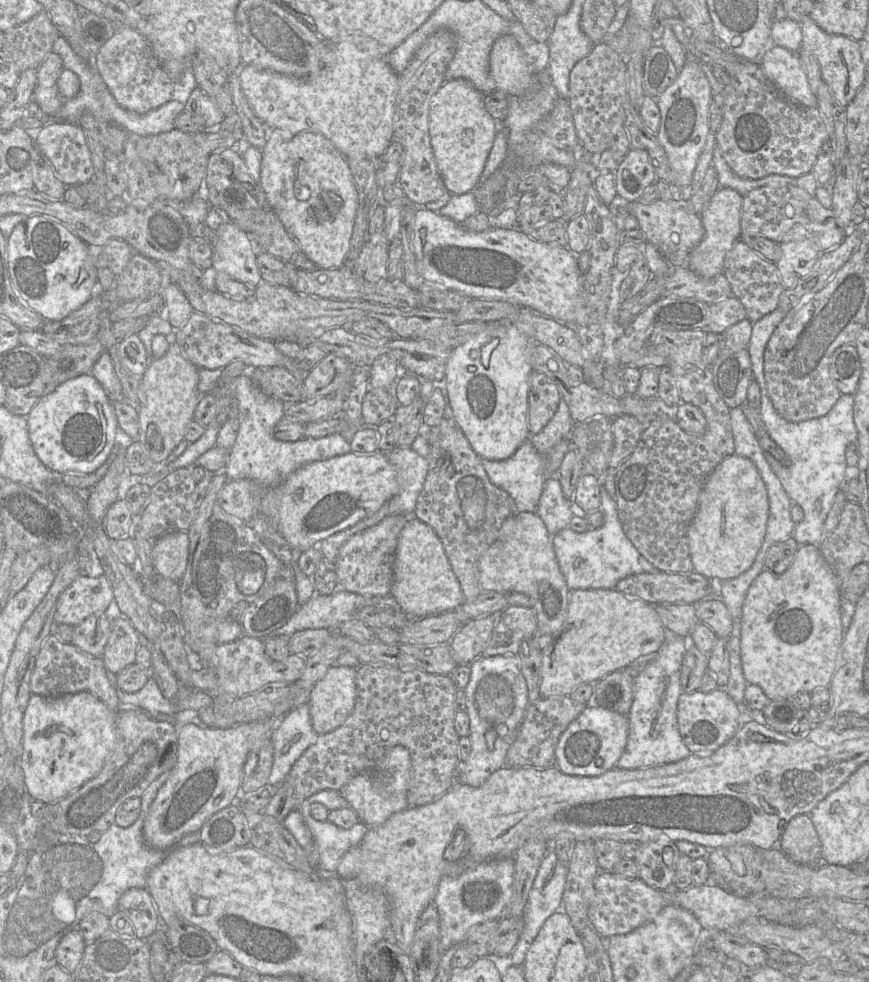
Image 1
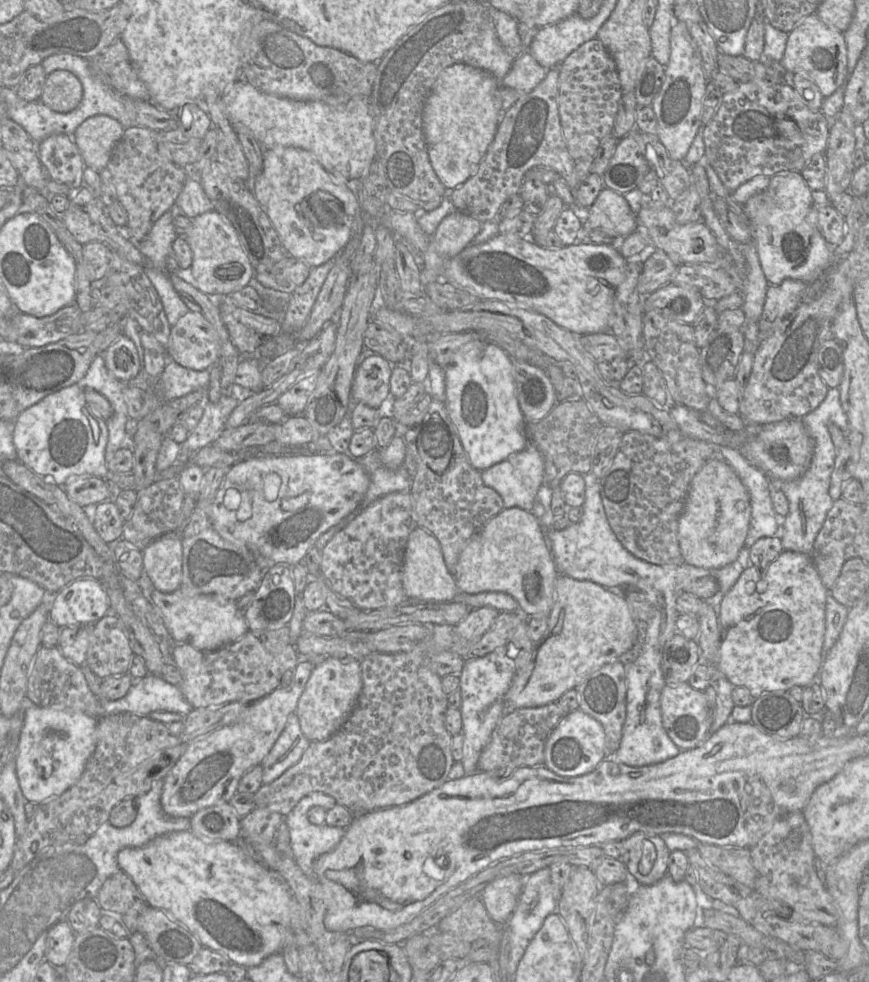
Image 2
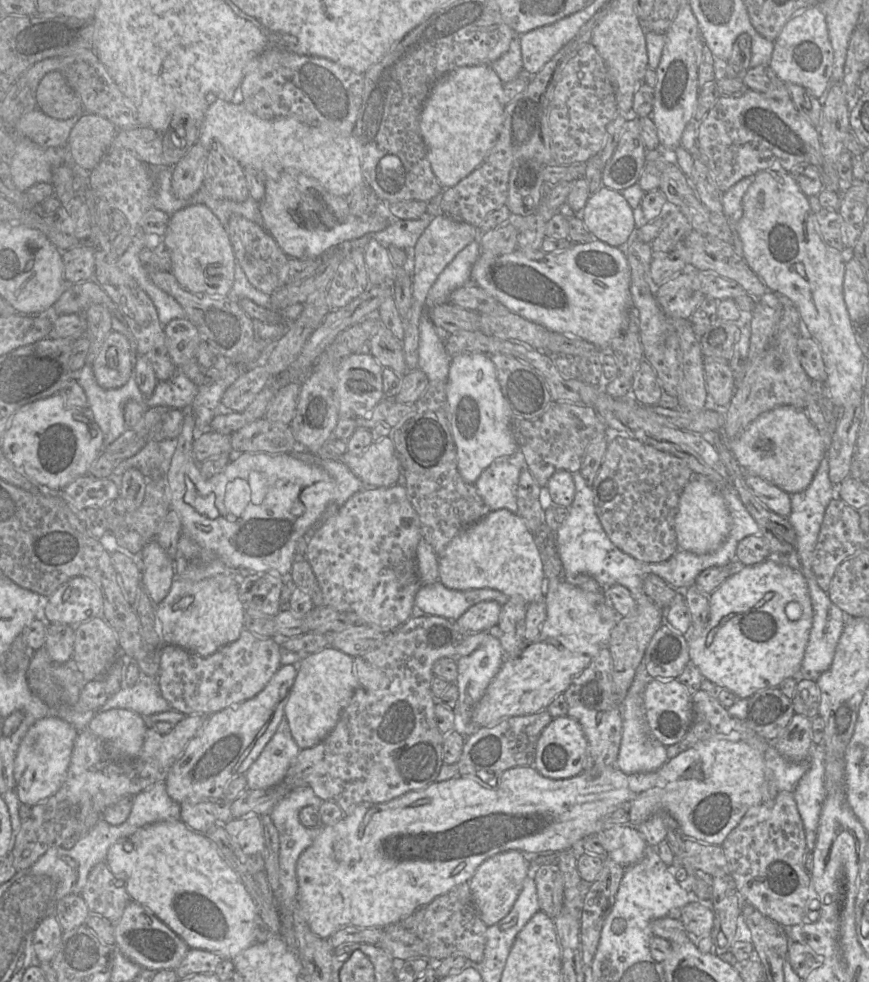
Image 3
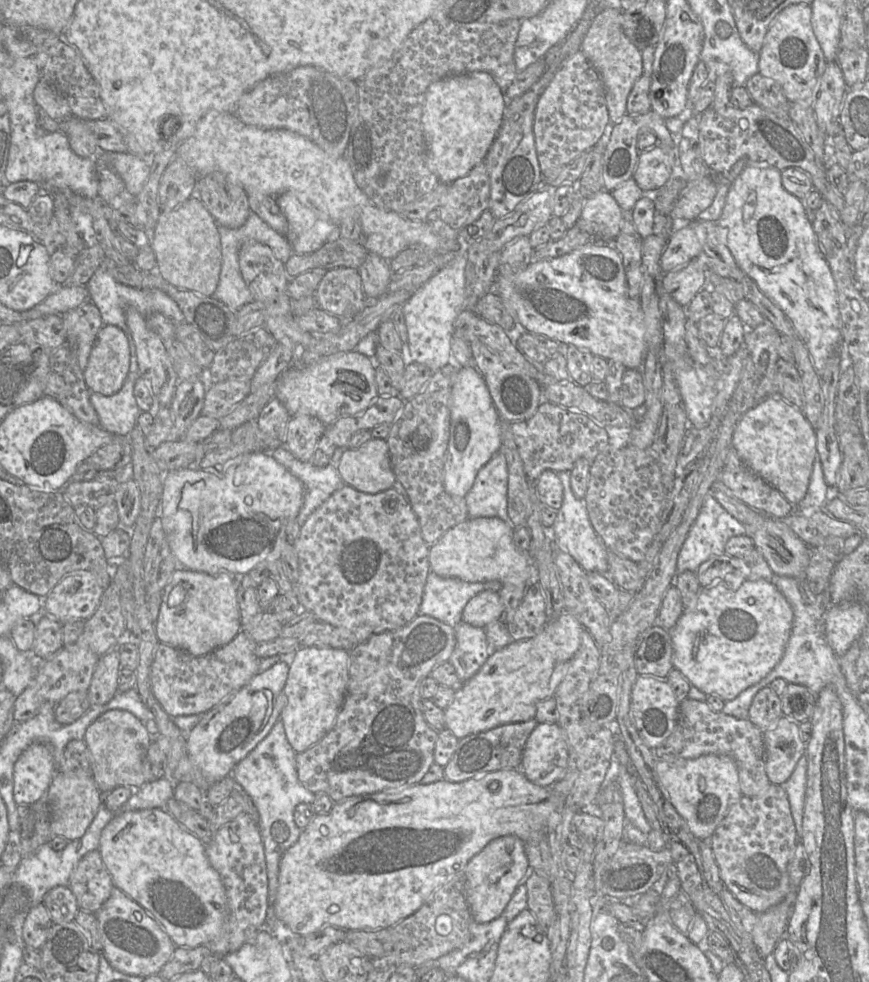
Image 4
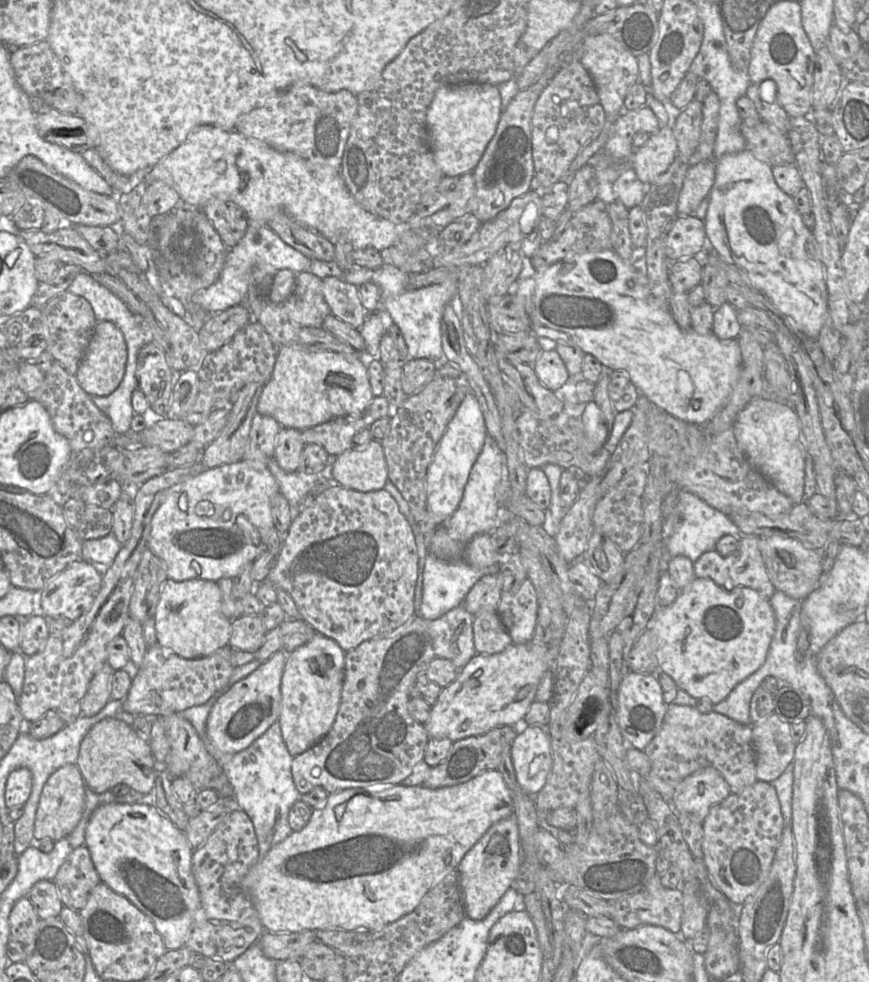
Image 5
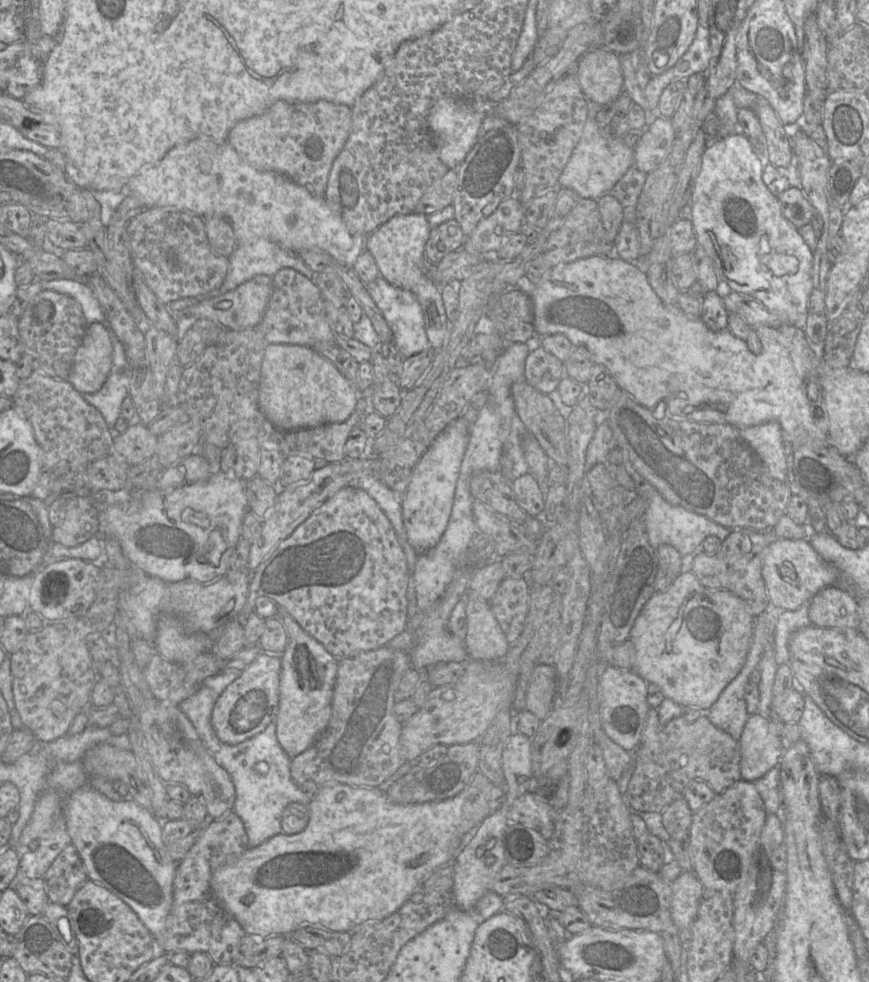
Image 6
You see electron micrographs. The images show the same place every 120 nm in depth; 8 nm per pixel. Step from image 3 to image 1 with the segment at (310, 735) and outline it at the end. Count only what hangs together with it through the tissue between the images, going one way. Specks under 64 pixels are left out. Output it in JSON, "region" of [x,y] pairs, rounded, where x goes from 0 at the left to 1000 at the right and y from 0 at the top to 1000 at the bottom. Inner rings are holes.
{"region":[[[382,678],[360,699],[354,718],[359,740],[367,749],[392,739],[405,726],[411,709],[411,681]]]}

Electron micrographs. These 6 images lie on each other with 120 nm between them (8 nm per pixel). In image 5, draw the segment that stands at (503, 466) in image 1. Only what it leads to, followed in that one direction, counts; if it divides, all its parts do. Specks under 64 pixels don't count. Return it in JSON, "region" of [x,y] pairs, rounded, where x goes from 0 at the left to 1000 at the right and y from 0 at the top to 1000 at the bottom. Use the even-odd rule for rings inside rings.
{"region":[[[560,443],[556,456],[542,477],[528,515],[512,533],[514,542],[520,549],[536,555],[548,545],[571,539],[572,522],[577,515],[571,506],[571,499],[577,491],[578,473],[579,460],[570,448]]]}

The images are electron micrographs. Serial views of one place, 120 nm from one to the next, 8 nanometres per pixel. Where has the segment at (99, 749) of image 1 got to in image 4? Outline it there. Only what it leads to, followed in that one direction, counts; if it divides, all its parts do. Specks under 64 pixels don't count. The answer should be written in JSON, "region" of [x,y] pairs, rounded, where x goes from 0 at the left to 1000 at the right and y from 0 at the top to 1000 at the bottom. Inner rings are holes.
{"region":[[[39,757],[16,779],[15,810],[20,820],[36,820],[54,810],[64,779],[55,759]]]}

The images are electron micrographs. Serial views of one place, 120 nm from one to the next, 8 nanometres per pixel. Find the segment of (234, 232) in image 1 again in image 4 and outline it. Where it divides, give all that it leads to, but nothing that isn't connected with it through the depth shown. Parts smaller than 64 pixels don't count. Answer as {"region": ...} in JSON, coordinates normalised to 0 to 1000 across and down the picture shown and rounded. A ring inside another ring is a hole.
{"region":[[[222,200],[196,215],[186,215],[176,232],[175,254],[181,277],[204,293],[243,301],[250,293],[255,269],[251,228],[232,205]]]}

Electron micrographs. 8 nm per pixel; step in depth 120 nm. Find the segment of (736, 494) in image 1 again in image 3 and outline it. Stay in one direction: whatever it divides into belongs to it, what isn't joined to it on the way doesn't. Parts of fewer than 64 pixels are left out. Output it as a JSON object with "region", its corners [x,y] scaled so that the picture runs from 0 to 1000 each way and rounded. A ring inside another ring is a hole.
{"region":[[[799,484],[783,504],[776,530],[780,559],[802,565],[818,563],[835,549],[840,533],[840,522],[829,500],[811,486]]]}

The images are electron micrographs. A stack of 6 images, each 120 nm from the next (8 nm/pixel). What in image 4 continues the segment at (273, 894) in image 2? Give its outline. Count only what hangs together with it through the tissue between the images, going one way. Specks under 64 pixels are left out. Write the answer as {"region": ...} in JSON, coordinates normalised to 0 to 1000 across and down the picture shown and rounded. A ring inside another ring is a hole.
{"region":[[[176,823],[147,826],[131,832],[117,845],[113,866],[123,887],[129,893],[132,903],[162,922],[185,942],[203,964],[223,965],[228,963],[237,963],[243,957],[253,951],[262,928],[260,907],[254,893],[239,877],[237,859],[223,849],[212,844],[190,824]]]}

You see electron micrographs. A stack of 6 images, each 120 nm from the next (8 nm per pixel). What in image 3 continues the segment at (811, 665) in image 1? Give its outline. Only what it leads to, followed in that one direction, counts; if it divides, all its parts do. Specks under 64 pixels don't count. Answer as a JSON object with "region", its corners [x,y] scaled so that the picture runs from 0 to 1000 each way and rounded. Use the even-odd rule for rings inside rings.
{"region":[[[887,569],[856,577],[838,588],[816,607],[816,630],[811,641],[799,652],[791,653],[794,674],[810,688],[849,711],[864,711],[872,704],[894,701],[903,690],[919,687],[936,633],[936,620],[924,585]]]}

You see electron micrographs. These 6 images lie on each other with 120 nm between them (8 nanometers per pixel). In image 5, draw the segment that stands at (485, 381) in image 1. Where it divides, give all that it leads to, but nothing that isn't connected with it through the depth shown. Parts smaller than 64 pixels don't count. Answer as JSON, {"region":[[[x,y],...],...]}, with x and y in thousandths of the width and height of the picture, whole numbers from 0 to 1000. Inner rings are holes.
{"region":[[[540,399],[517,430],[491,479],[491,515],[505,535],[512,534],[528,515],[542,477],[556,456],[560,443],[551,410],[545,401]]]}

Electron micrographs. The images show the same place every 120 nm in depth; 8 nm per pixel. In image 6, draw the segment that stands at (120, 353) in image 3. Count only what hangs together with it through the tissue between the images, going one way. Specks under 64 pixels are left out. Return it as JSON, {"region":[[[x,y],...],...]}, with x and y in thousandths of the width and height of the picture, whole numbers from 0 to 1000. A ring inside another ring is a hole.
{"region":[[[116,329],[102,330],[85,363],[78,388],[92,400],[112,399],[128,377],[129,360],[130,352],[123,334]]]}

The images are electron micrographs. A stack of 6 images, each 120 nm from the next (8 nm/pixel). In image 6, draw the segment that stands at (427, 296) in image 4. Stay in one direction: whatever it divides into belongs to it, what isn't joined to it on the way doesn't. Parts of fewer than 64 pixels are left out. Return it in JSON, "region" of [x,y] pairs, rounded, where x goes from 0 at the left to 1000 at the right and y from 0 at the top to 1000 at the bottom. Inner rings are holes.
{"region":[[[437,280],[430,286],[420,289],[420,293],[451,336],[452,348],[465,365],[497,353],[489,336],[487,316],[474,297],[449,289]]]}

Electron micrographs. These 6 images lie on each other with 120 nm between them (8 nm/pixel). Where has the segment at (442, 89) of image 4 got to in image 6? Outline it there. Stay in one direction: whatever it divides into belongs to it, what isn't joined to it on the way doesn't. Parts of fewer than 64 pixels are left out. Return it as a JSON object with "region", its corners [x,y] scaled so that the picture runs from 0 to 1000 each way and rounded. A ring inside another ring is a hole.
{"region":[[[511,99],[496,109],[491,118],[491,127],[503,157],[517,172],[524,172],[528,169],[548,147],[555,124],[564,113],[563,106],[568,105],[572,104],[537,103]]]}

